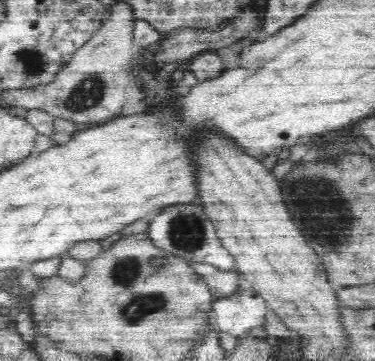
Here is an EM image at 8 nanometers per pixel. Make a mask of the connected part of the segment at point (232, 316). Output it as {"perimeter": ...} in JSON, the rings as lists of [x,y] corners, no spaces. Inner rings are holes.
{"perimeter":[[[245,281],[226,296],[211,299],[211,316],[222,334],[235,335],[259,329],[269,310],[265,298]]]}

